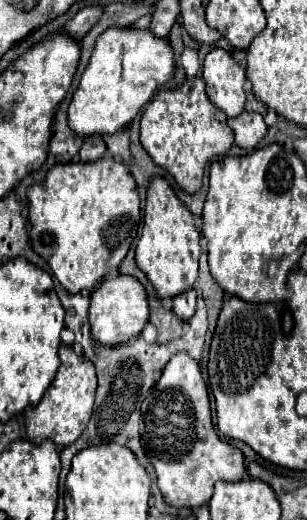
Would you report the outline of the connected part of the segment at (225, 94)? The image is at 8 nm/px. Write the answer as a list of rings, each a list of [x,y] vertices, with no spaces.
[[[214,48],[204,58],[202,76],[206,80],[206,94],[220,110],[226,112],[226,116],[234,118],[244,110],[244,82],[246,72],[240,64],[234,62],[232,54]]]

